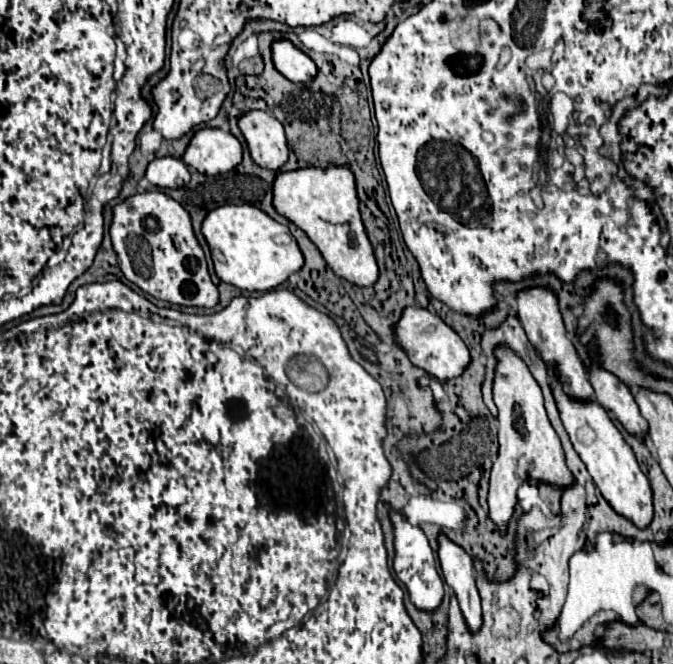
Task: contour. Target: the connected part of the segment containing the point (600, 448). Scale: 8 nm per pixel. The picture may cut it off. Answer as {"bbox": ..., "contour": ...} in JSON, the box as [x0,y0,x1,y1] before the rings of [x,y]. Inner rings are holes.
{"bbox":[551,374,653,530],"contour":[[[551,374],[551,388],[553,388],[553,396],[557,400],[559,412],[561,412],[563,426],[565,426],[567,434],[571,436],[573,448],[577,450],[583,464],[587,466],[601,496],[609,502],[609,506],[617,514],[621,514],[623,518],[633,522],[637,528],[645,530],[653,520],[653,490],[651,490],[649,478],[641,472],[633,450],[627,446],[621,432],[611,422],[609,414],[597,402],[571,400],[569,396],[565,396],[557,376],[553,376],[553,374]]]}

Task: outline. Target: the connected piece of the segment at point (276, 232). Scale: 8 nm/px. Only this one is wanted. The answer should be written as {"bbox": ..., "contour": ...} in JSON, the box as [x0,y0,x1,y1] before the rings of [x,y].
{"bbox":[203,204,305,292],"contour":[[[227,204],[215,208],[203,220],[203,236],[211,248],[213,264],[217,276],[241,290],[249,292],[267,292],[283,282],[305,264],[303,254],[297,246],[297,240],[287,226],[279,224],[265,212],[255,206],[235,206]]]}

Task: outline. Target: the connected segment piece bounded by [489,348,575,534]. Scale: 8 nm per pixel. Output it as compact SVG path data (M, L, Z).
M497 348L497 358L499 368L495 374L493 400L499 408L499 456L489 478L489 518L495 522L501 534L507 534L517 504L517 488L523 482L533 478L537 482L565 490L571 488L575 480L573 472L569 472L565 464L561 440L547 418L541 388L533 380L529 368L509 348Z

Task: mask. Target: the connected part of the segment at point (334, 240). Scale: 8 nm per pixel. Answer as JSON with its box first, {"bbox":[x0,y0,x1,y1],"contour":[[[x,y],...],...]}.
{"bbox":[273,164,379,288],"contour":[[[349,164],[331,168],[309,166],[293,172],[279,172],[273,184],[273,206],[311,238],[339,278],[363,288],[377,282],[379,268],[361,220],[355,176]]]}

